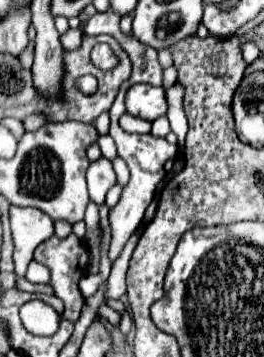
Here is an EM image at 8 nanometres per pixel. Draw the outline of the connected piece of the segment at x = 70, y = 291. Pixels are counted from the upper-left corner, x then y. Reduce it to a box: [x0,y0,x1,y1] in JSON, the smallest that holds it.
[33,234,89,322]

